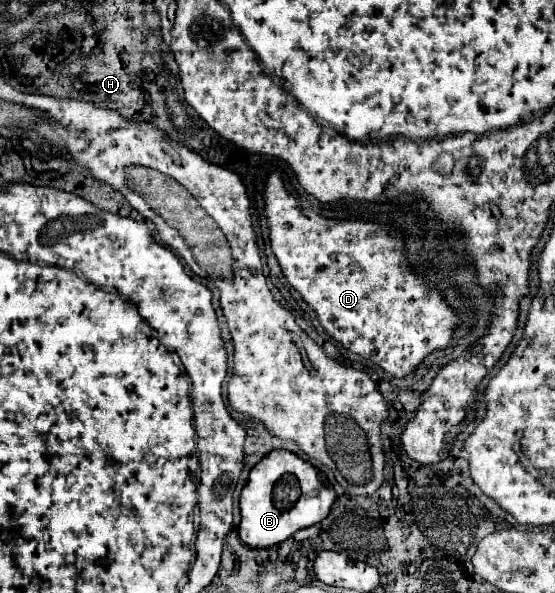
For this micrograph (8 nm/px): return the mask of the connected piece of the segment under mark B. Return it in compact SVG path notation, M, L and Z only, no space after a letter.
M272 450L250 472L240 494L242 522L238 534L252 548L270 548L284 542L294 532L324 520L336 500L332 486L318 480L316 468L288 450Z

